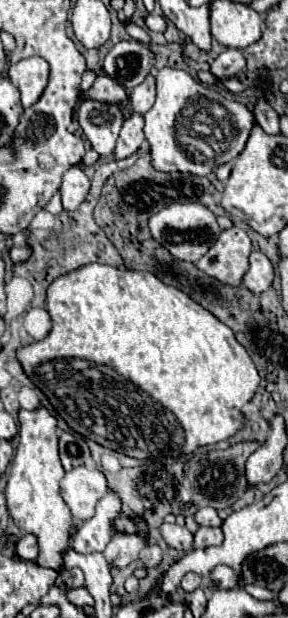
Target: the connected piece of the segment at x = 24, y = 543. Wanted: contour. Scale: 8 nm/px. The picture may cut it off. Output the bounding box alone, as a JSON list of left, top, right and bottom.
[16,535,36,561]

